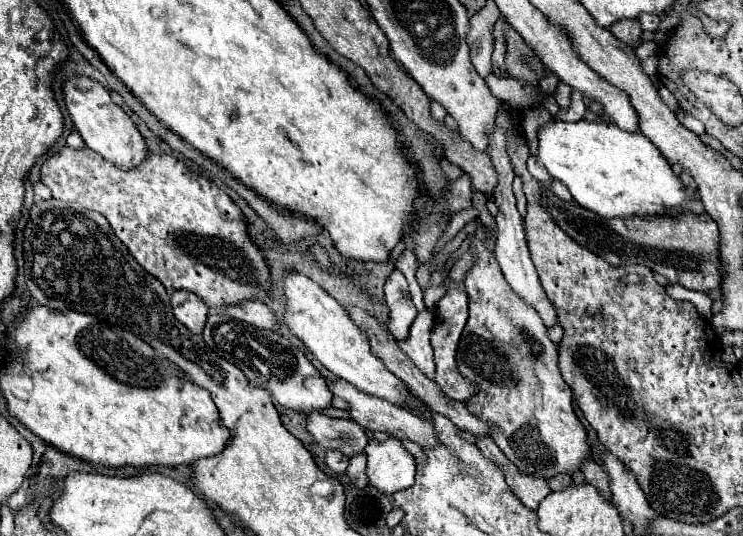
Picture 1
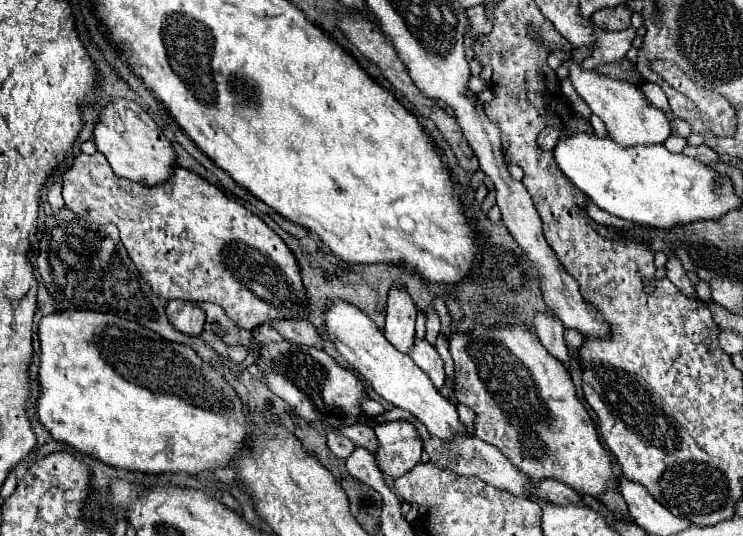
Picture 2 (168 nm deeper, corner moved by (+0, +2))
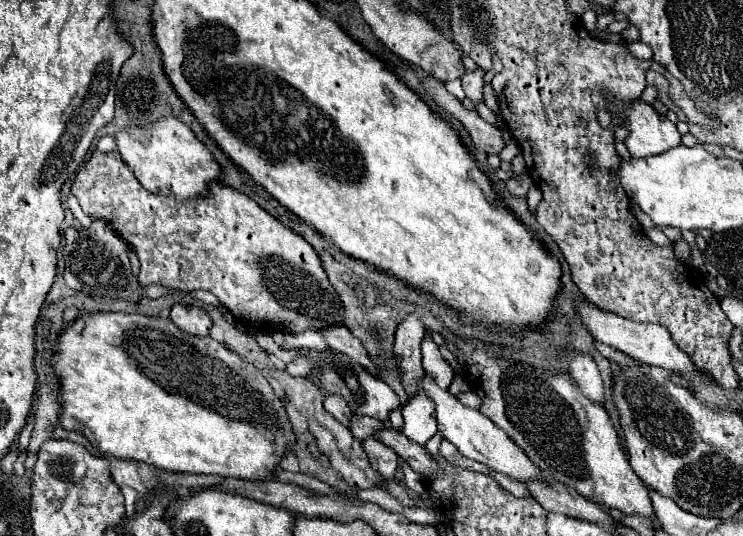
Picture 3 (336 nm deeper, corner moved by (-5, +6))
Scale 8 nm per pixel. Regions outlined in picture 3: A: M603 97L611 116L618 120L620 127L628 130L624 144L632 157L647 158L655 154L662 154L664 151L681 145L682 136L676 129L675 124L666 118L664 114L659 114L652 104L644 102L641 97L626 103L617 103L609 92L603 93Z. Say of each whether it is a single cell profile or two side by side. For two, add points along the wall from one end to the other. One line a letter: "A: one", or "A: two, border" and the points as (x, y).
A: one

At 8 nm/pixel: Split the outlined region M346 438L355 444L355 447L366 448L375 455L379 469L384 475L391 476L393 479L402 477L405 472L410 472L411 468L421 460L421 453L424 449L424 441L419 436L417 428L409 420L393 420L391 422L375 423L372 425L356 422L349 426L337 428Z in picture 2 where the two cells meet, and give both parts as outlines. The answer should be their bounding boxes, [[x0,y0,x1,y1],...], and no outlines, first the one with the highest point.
[[374,419,424,479],[337,421,378,455]]

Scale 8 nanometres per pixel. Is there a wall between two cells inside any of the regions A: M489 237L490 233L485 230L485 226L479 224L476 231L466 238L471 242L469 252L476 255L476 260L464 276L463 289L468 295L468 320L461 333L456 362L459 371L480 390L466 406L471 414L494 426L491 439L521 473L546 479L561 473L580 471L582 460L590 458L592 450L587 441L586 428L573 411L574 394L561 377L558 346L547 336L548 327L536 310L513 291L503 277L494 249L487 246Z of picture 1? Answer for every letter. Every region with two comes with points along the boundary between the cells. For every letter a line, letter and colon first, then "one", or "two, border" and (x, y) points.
A: one

